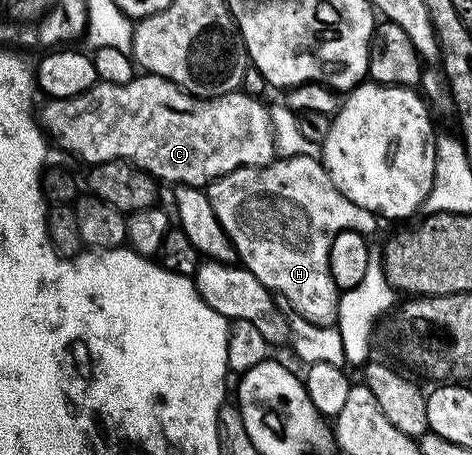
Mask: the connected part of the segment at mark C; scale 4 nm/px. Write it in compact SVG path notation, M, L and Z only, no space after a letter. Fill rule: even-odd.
M137 75L127 85L97 83L83 93L47 99L43 117L41 113L41 125L54 144L56 141L61 148L76 153L81 160L88 161L88 166L105 161L129 161L160 182L175 181L176 186L203 187L240 169L262 167L276 160L270 108L243 92L227 93L224 97L195 97L163 77Z

